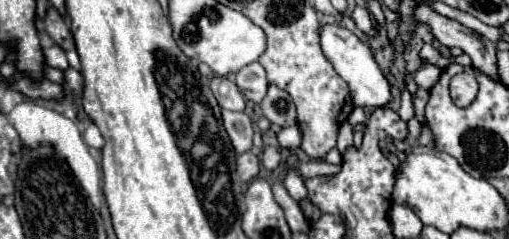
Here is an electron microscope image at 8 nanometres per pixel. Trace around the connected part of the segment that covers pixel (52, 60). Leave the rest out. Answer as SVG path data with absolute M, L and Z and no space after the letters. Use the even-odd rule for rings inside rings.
M53 44L51 48L43 48L43 56L45 56L45 62L49 64L49 66L57 66L57 68L61 68L61 70L65 70L67 68L67 57L65 50L61 50L57 44Z

